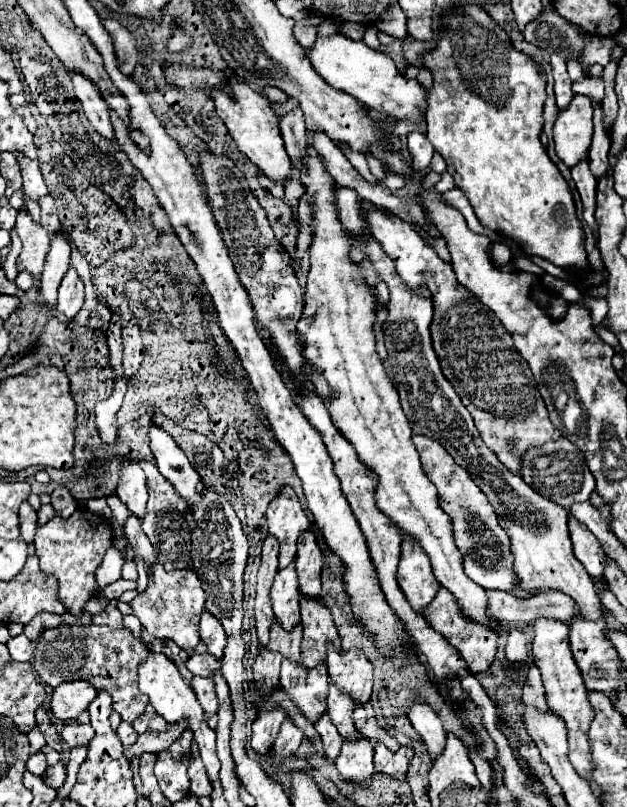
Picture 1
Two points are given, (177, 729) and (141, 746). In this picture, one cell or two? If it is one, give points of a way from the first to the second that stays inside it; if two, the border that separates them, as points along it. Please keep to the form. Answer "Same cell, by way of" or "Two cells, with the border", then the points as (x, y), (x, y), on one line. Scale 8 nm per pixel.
Same cell, by way of (152, 743)

